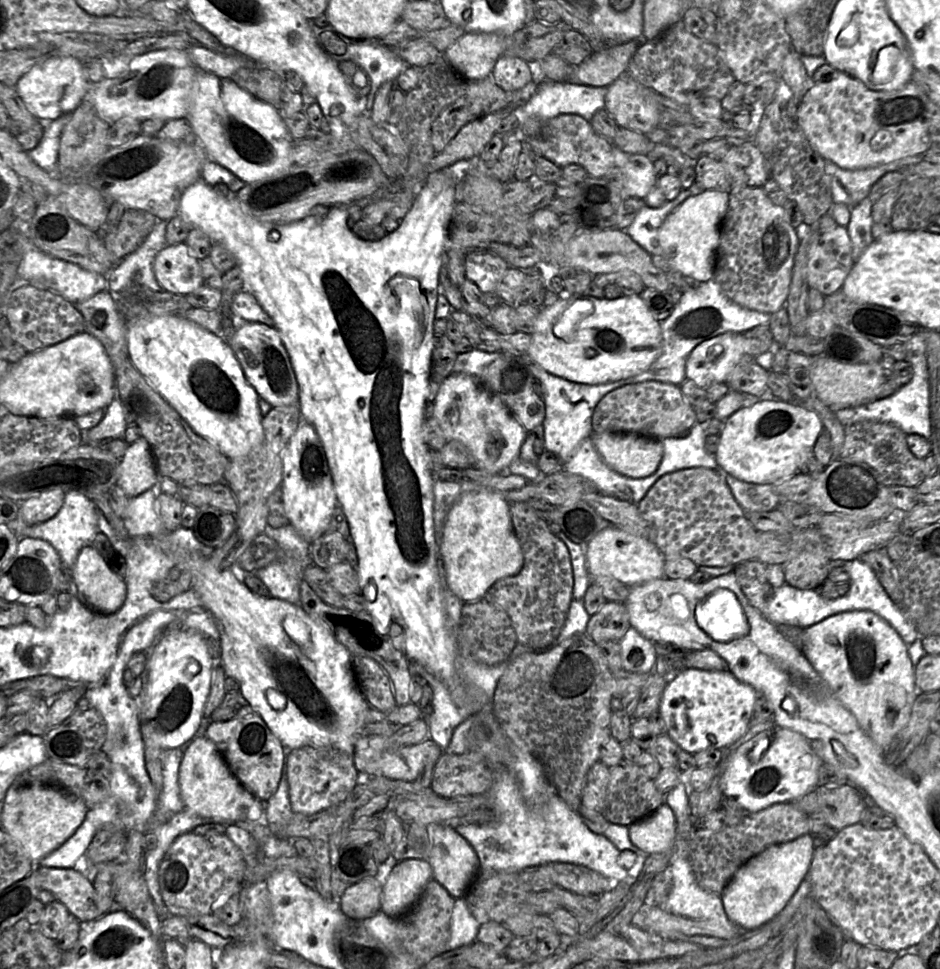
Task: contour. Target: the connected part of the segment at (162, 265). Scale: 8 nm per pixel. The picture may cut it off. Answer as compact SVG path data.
M186 242L174 245L166 244L155 256L153 270L164 291L186 295L204 283L199 259L193 255L193 250Z

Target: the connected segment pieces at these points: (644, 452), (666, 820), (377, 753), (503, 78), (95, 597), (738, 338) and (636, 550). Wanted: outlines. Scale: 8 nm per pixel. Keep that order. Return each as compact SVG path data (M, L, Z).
M593 432L589 438L613 470L629 477L653 474L663 458L663 438L614 432Z
M665 802L652 814L629 827L631 842L648 854L670 851L677 838L674 812Z
M379 735L361 736L356 744L354 764L363 776L384 776L392 780L414 782L425 766L438 762L442 753L441 747L430 738L400 749L388 749L387 737Z
M501 55L492 68L495 83L505 90L517 90L532 80L527 62L517 56Z
M89 545L81 549L71 570L78 594L86 605L100 613L114 613L124 604L127 585Z
M742 333L720 334L700 343L692 350L686 361L686 378L703 389L713 383L727 382L730 373L745 355L747 354L743 348Z
M617 527L598 532L584 547L587 569L592 576L611 577L627 586L664 577L666 557L649 539L632 535Z

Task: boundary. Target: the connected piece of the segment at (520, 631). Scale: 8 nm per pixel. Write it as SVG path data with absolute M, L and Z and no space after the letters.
M510 502L514 532L520 542L524 563L519 573L499 579L484 596L509 616L519 643L542 648L560 635L573 600L574 576L569 550L549 529L549 523L528 502Z

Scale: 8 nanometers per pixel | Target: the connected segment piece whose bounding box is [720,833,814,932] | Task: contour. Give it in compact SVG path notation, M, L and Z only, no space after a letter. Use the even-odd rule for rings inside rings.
M808 833L793 841L770 846L744 863L720 895L728 918L744 932L757 930L769 923L806 878L813 853L813 836Z

